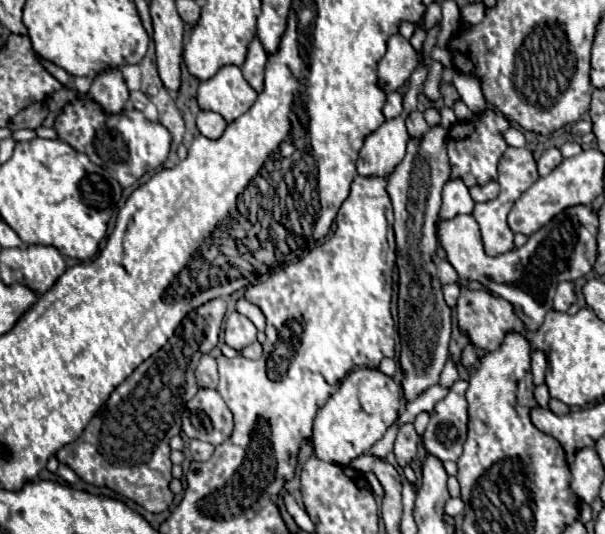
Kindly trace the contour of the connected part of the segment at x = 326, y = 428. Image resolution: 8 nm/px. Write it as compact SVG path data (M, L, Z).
M355 370L351 372L337 392L329 396L325 406L315 416L311 446L315 456L323 462L335 462L349 466L357 456L363 456L395 422L399 410L399 388L393 378L379 370Z

